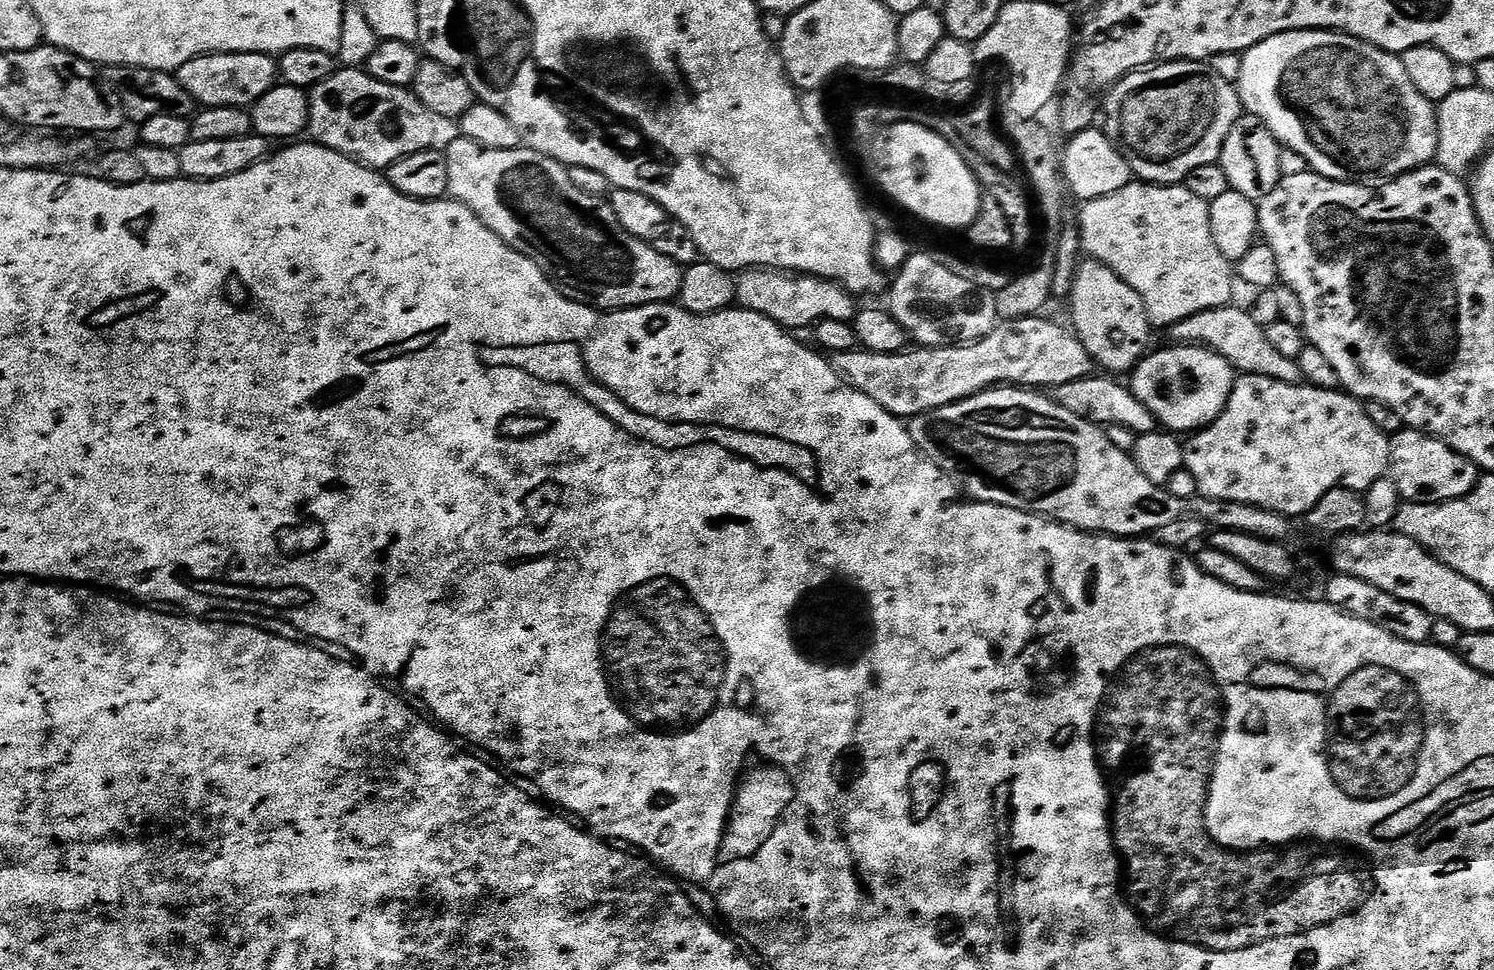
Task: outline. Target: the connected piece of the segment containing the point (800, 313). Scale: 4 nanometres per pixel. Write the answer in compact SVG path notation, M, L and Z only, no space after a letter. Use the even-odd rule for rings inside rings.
M750 268L736 276L736 304L745 312L757 312L785 330L808 328L824 320L852 324L858 311L857 297L834 280L793 274L775 268Z

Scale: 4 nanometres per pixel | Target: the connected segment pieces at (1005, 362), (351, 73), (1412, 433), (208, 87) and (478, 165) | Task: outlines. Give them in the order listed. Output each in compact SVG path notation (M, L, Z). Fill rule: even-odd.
M1043 315L1027 316L1021 320L1006 320L997 323L990 334L978 338L969 344L951 344L941 348L917 347L917 352L905 350L894 354L878 354L867 350L831 353L830 363L847 383L857 388L862 394L874 398L882 410L901 418L911 418L938 410L942 406L957 404L960 400L968 400L979 392L987 392L997 386L1023 386L1029 390L1051 390L1066 382L1085 380L1093 375L1094 363L1076 333L1055 324L1052 320L1043 320Z
M345 67L337 70L326 82L322 82L317 88L311 89L310 103L310 125L311 139L318 144L325 144L335 152L344 156L351 156L353 160L359 160L370 168L387 170L394 162L406 158L410 154L425 152L427 148L433 147L436 140L436 124L438 118L416 97L415 92L390 86L386 82L378 82L367 71L359 67Z
M1405 427L1391 437L1390 475L1405 501L1418 504L1440 504L1444 500L1461 500L1476 488L1478 469L1474 462L1458 454L1446 442L1425 432Z
M218 52L196 56L186 66L177 68L175 78L204 108L242 108L261 100L278 83L278 64L261 52Z
M456 138L456 141L449 148L446 148L446 155L450 166L448 191L451 199L457 200L459 204L466 205L488 229L494 234L498 234L498 238L502 238L502 242L506 242L514 250L521 252L522 255L529 256L565 296L569 296L570 299L576 300L580 304L586 304L590 308L601 310L623 310L625 308L641 308L647 304L666 304L675 301L679 297L682 278L684 277L680 265L675 264L670 258L666 258L666 254L658 254L658 250L654 250L649 241L634 238L634 234L630 234L622 226L618 214L614 214L611 203L605 197L591 196L582 190L578 190L578 186L574 186L574 182L570 182L568 168L554 158L550 158L541 152L535 152L534 149L527 146L521 146L514 150L490 150L478 146L478 142L463 138Z

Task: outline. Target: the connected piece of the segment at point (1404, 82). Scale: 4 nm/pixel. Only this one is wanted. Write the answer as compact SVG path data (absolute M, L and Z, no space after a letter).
M1317 30L1314 32L1283 32L1282 34L1274 34L1270 38L1266 38L1262 42L1258 42L1253 48L1247 48L1241 55L1240 61L1242 62L1242 70L1240 71L1240 79L1238 81L1238 91L1240 94L1240 103L1243 111L1250 116L1256 116L1258 119L1265 124L1270 130L1270 134L1274 134L1274 138L1281 146L1294 150L1295 154L1300 154L1302 158L1308 163L1309 169L1316 172L1319 176L1325 176L1331 180L1347 180L1349 182L1360 182L1365 178L1372 178L1368 176L1380 176L1376 178L1395 178L1412 172L1415 168L1426 168L1429 167L1436 159L1436 151L1438 150L1438 122L1436 121L1436 109L1437 105L1431 100L1427 100L1423 94L1416 89L1414 82L1410 82L1410 74L1406 74L1406 66L1404 65L1403 59L1397 53L1387 52L1381 48L1376 48L1372 44L1366 43L1364 40L1359 40L1353 36L1347 36L1344 32L1330 32L1327 30Z

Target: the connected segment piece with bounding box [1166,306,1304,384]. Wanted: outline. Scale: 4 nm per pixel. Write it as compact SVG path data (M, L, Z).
M1247 307L1211 308L1198 314L1190 314L1190 318L1182 318L1182 322L1167 329L1171 343L1176 346L1199 346L1217 352L1237 373L1245 376L1261 376L1274 378L1278 382L1298 384L1304 380L1304 372L1300 369L1300 361L1285 358L1277 348L1270 343L1267 328L1254 322L1251 311Z

